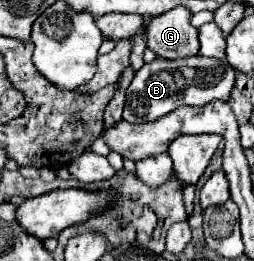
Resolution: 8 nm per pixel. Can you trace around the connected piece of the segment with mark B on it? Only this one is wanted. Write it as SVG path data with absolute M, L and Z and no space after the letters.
M195 55L195 57L183 57L183 59L173 59L173 61L165 61L165 59L157 59L149 65L143 65L131 85L127 87L127 101L125 101L125 111L123 111L123 119L129 123L149 123L155 121L167 113L171 113L173 109L177 109L179 105L207 105L213 99L229 99L229 93L235 85L235 71L233 67L223 61L219 63L219 59L203 59L203 55Z

